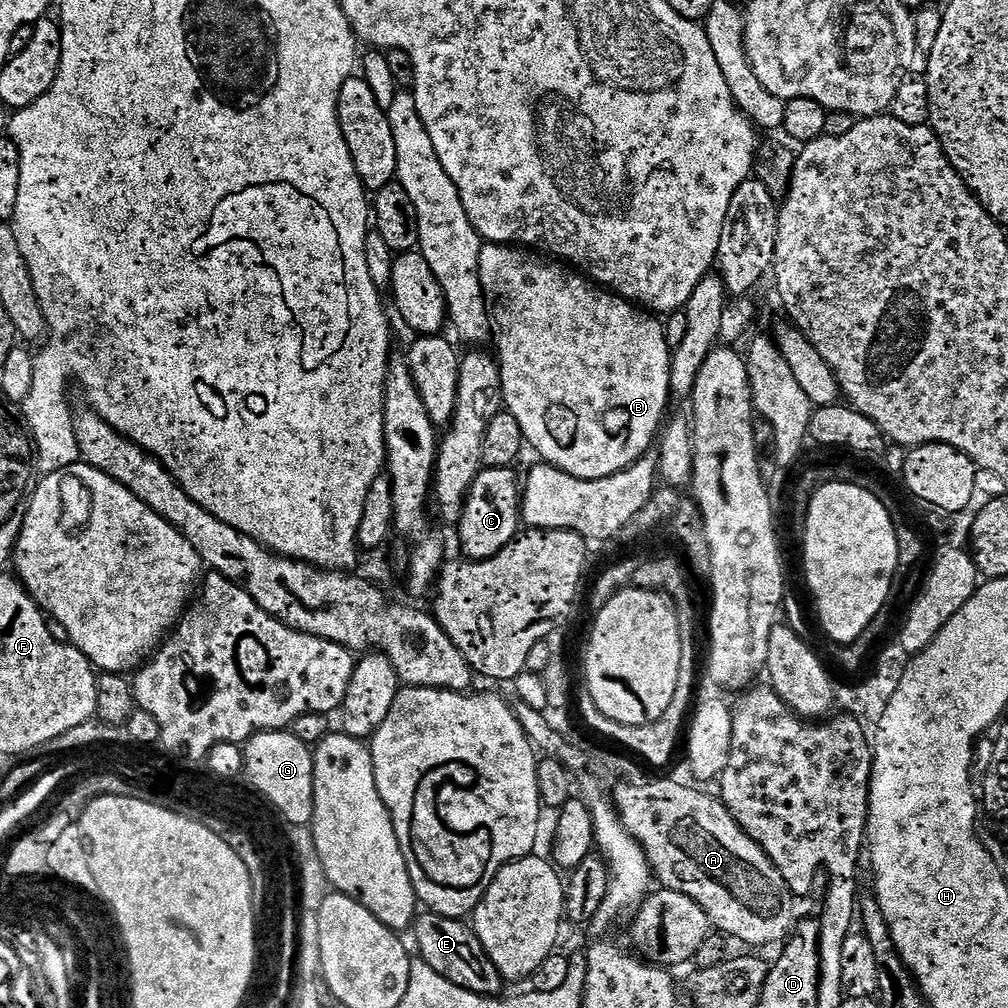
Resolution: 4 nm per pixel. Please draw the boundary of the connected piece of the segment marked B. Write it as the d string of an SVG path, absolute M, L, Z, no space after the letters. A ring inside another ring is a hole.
M485 243L480 249L480 281L485 298L488 299L494 325L494 344L500 347L498 360L572 360L572 376L500 376L500 395L503 407L514 416L521 426L527 447L537 452L545 464L552 464L560 471L573 475L576 479L598 480L617 475L639 462L653 447L652 439L661 431L665 423L664 411L670 405L671 364L673 349L668 348L668 336L655 315L638 311L637 305L623 296L605 291L603 287L589 282L579 271L565 266L552 258L545 258L532 250L507 244Z

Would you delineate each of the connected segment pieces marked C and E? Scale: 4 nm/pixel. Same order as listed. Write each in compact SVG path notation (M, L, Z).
M481 467L472 483L458 525L460 548L468 555L465 557L469 561L481 562L494 558L521 531L522 480L520 476L516 477L516 471L515 467Z
M424 910L414 921L416 948L420 951L419 959L430 965L435 972L442 974L450 982L462 986L471 992L483 993L486 996L499 997L506 987L506 981L494 966L473 929L464 925L465 921L450 916L439 916L437 912Z

